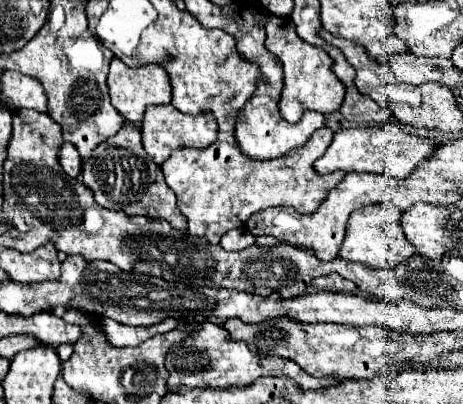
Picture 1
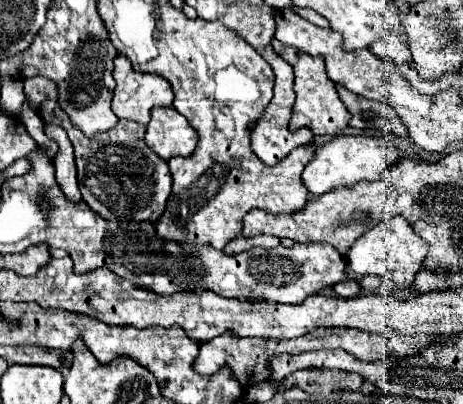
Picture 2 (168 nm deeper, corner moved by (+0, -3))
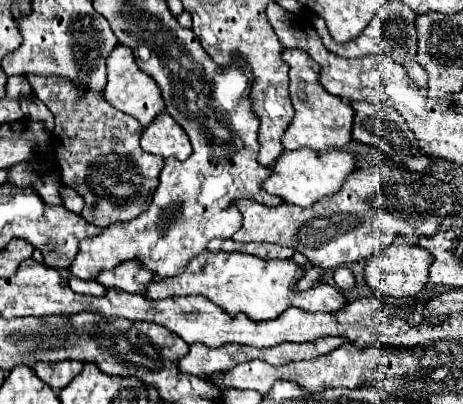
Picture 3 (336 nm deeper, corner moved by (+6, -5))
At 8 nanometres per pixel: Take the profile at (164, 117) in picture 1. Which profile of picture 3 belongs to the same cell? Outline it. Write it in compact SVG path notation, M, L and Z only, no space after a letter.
M161 112L145 130L143 130L143 150L169 158L175 156L177 160L185 160L193 148L185 130L167 114Z

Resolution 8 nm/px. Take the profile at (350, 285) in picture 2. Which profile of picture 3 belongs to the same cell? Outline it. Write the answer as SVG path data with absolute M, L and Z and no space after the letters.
M343 266L337 268L333 278L335 278L335 284L337 284L337 288L341 292L347 292L347 290L351 290L355 286L355 278L353 278L353 274L351 274L349 268L343 268Z

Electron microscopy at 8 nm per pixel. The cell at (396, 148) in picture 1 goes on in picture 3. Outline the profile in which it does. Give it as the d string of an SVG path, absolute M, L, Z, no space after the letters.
M299 148L293 152L283 152L277 160L273 174L265 180L265 190L269 194L281 196L289 204L297 206L313 206L317 200L337 194L341 190L345 178L357 168L357 156L349 150L329 150L329 152L313 152L311 148Z

